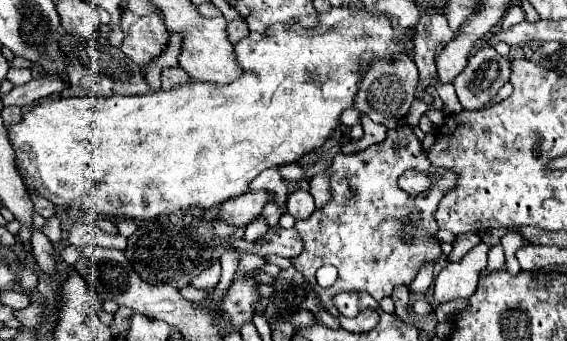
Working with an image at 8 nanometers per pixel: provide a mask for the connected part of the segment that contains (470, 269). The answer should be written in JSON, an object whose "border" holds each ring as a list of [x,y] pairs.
{"border":[[[472,249],[460,261],[450,263],[434,279],[434,297],[438,303],[468,299],[474,295],[480,273],[486,267],[488,249]]]}

